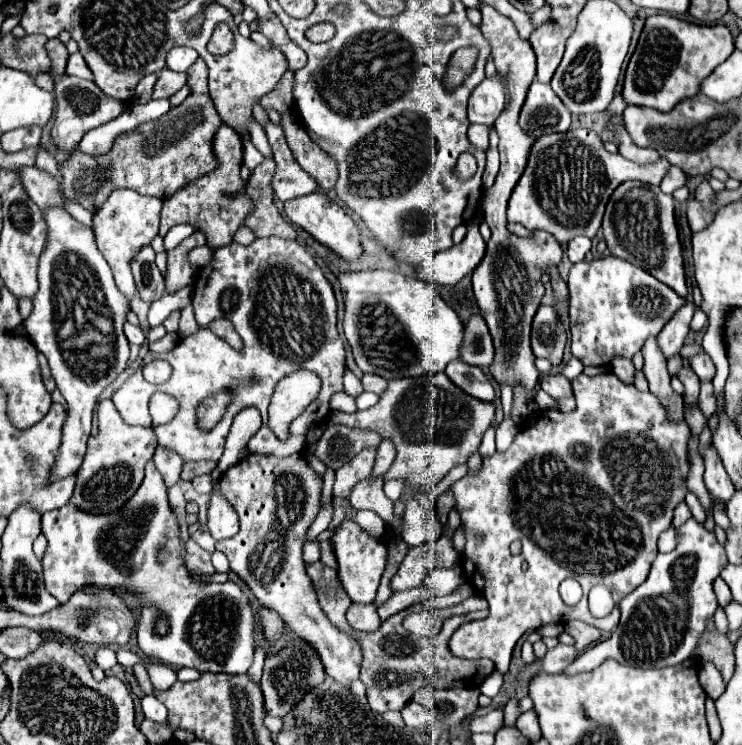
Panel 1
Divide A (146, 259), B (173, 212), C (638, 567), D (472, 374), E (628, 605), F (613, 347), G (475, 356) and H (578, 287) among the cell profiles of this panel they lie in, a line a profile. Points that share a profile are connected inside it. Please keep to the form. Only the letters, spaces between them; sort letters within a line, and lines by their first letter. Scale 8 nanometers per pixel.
A
B
C
D
E
F H
G

